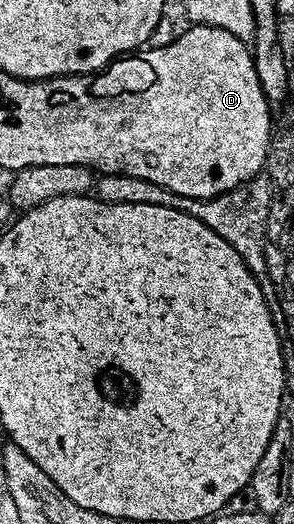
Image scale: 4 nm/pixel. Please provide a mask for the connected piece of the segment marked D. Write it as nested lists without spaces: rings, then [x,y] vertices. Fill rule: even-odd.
[[[192,24],[185,34],[180,34],[165,50],[141,49],[135,56],[121,56],[108,63],[103,70],[88,76],[61,76],[60,86],[52,86],[56,90],[56,118],[60,118],[60,138],[68,134],[68,142],[48,142],[48,146],[32,146],[32,162],[40,165],[84,165],[93,171],[105,174],[119,174],[126,178],[137,178],[155,186],[161,186],[180,198],[207,200],[217,198],[229,190],[243,187],[265,169],[268,146],[274,137],[272,130],[272,114],[267,96],[258,80],[256,60],[251,49],[246,47],[245,39],[232,35],[220,27]]]

